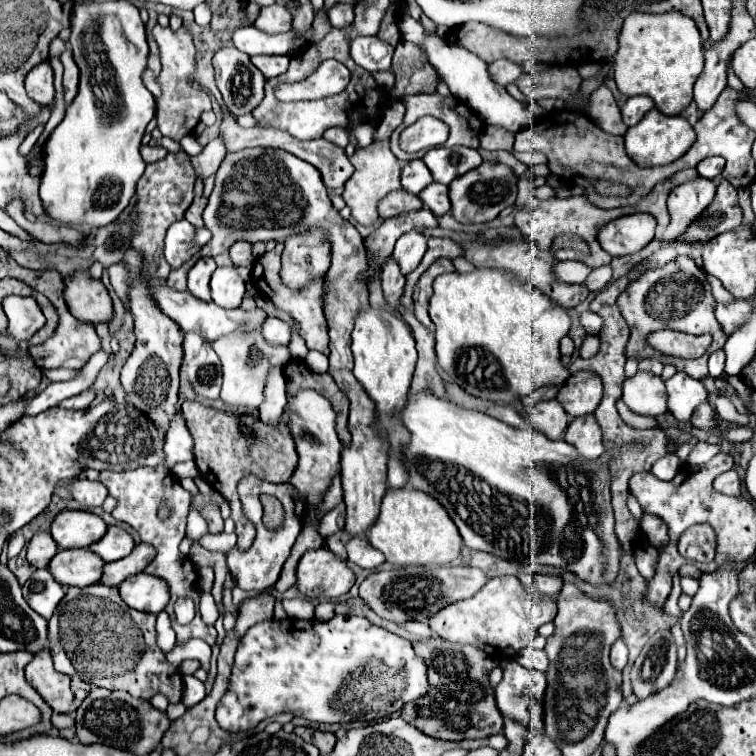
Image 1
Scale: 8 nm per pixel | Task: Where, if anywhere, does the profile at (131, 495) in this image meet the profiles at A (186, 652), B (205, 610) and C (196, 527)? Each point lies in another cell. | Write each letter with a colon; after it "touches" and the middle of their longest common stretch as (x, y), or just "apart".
A: touches (193, 639)
B: touches (201, 614)
C: touches (186, 522)

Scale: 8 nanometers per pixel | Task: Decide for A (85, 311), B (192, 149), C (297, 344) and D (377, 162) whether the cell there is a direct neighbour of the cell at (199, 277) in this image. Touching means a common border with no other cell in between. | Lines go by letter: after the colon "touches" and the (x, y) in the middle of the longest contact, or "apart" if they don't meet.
A: apart
B: apart
C: apart
D: apart

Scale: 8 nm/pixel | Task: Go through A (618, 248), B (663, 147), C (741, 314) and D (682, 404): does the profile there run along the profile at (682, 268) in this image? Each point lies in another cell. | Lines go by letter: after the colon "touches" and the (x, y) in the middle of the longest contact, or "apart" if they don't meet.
A: apart
B: apart
C: touches (718, 322)
D: touches (689, 374)

